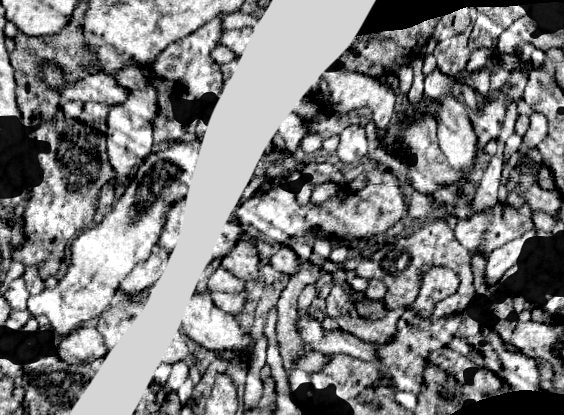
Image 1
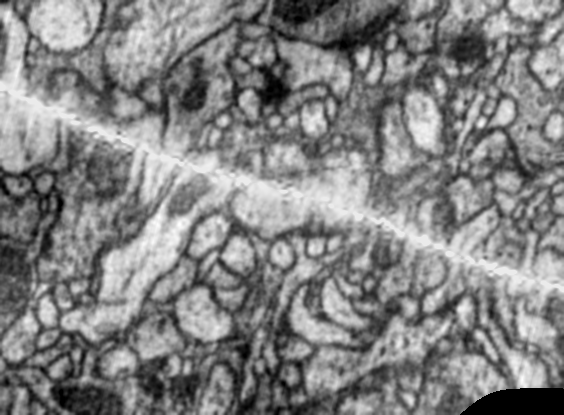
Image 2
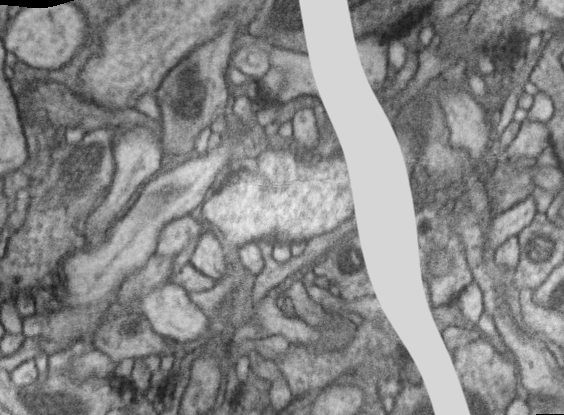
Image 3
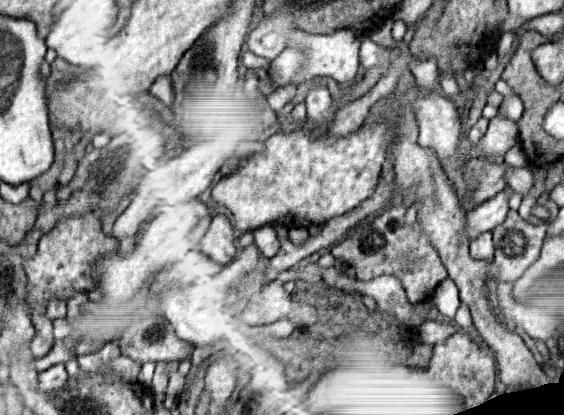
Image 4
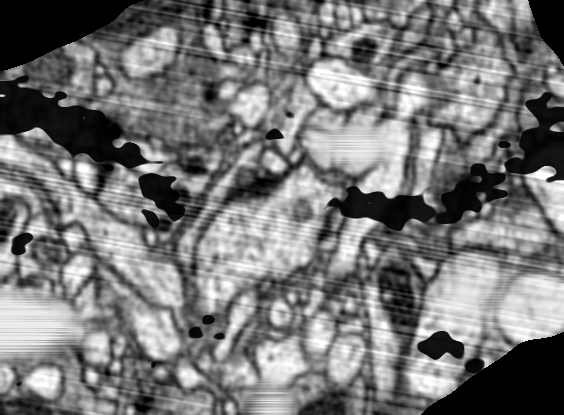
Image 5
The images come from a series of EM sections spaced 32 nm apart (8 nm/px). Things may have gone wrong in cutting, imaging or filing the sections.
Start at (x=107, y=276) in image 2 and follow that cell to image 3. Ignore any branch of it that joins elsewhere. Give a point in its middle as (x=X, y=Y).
(x=92, y=276)

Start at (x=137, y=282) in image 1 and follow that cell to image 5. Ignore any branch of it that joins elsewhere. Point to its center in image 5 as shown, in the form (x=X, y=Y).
(x=360, y=122)

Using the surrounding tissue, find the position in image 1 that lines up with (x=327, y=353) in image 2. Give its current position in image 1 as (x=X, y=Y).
(x=333, y=360)

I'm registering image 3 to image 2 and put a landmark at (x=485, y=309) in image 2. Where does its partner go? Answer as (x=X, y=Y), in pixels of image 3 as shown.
(x=492, y=300)

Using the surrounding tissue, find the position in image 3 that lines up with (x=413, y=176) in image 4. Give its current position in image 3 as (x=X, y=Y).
(x=445, y=178)

